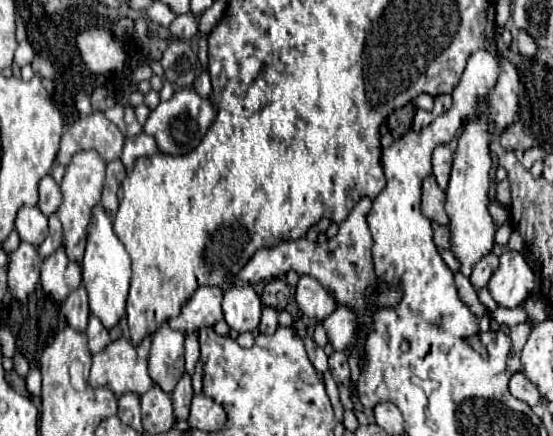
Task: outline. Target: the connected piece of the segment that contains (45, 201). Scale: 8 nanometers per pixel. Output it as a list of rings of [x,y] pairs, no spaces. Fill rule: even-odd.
[[[45,175],[39,181],[39,209],[43,215],[51,215],[57,211],[57,207],[61,205],[61,189],[59,185],[53,181],[51,175]]]

